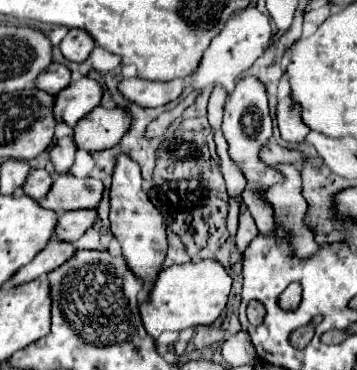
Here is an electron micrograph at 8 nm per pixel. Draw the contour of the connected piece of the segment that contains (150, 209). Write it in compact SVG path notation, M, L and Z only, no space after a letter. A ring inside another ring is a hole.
M128 156L116 158L112 188L110 188L110 224L112 224L112 234L122 246L122 256L128 268L136 278L144 280L144 288L138 296L140 302L144 302L152 292L158 272L162 270L162 262L168 254L168 238L166 238L164 218L160 216L156 206L150 202L150 198L142 190L140 166Z

